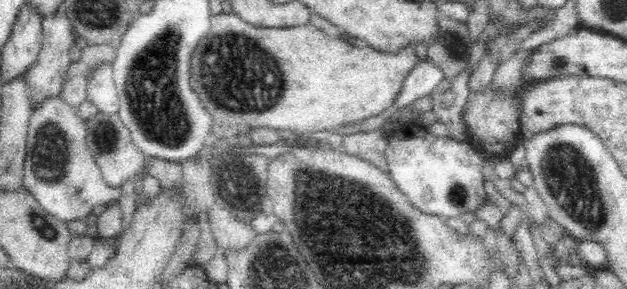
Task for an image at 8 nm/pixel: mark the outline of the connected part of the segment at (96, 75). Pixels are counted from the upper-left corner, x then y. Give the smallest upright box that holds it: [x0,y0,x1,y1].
[87,64,120,115]

